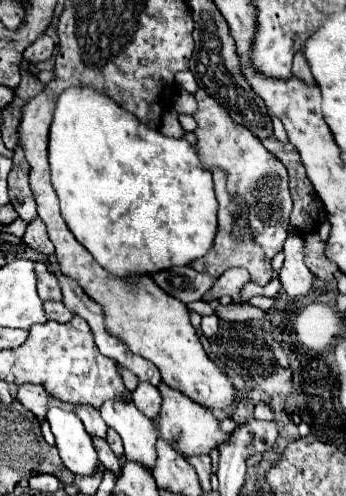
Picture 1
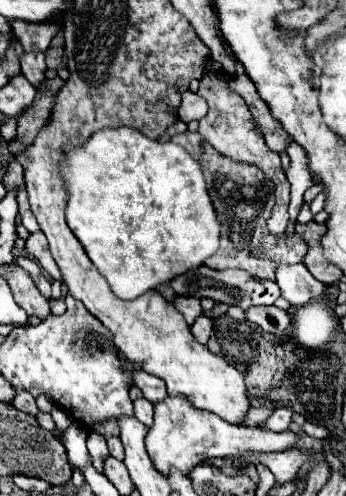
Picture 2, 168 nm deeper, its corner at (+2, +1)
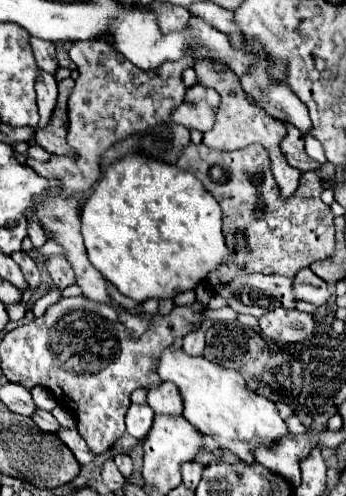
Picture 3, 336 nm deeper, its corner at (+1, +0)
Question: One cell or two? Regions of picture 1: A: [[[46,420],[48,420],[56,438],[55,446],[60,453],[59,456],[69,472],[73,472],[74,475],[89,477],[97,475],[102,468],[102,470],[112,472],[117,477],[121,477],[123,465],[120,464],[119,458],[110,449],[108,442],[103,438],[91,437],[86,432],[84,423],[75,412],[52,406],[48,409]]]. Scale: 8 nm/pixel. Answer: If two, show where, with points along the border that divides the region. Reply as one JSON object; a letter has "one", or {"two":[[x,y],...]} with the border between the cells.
{"A":{"two":[[93,437],[93,448],[101,467]]}}

